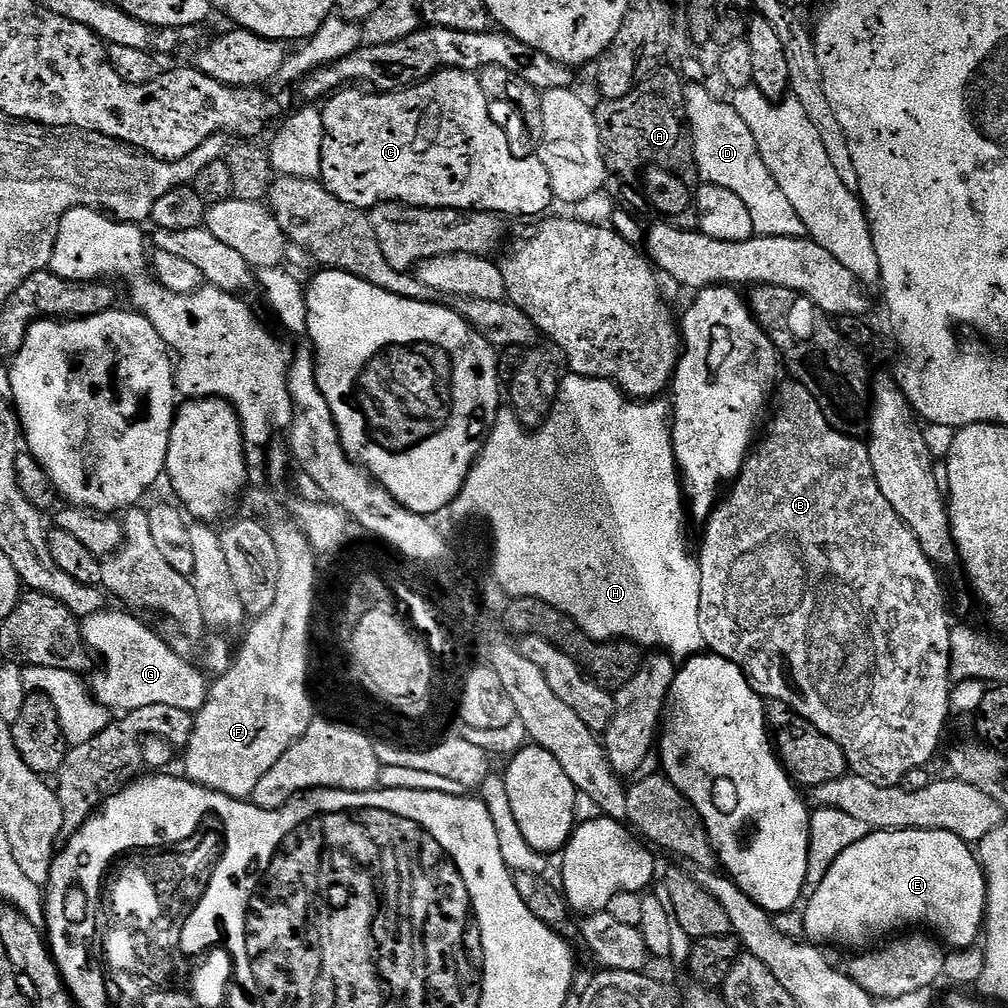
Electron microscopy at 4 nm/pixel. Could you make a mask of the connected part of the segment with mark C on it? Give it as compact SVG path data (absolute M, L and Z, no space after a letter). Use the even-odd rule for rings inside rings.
M442 68L426 80L401 88L404 88L401 92L388 92L385 96L363 96L358 90L359 87L345 86L327 101L328 105L323 105L324 141L322 142L322 166L320 167L319 179L329 196L336 196L350 206L365 210L371 210L378 204L403 202L412 204L415 208L450 208L464 214L471 211L491 212L504 218L507 216L536 216L535 218L540 218L549 211L547 208L554 204L554 197L550 186L550 174L546 174L546 166L539 158L519 160L512 153L512 148L508 145L507 134L496 125L496 120L492 117L492 108L488 105L490 97L484 91L484 85L480 83L480 77L477 73L464 72L461 68Z

